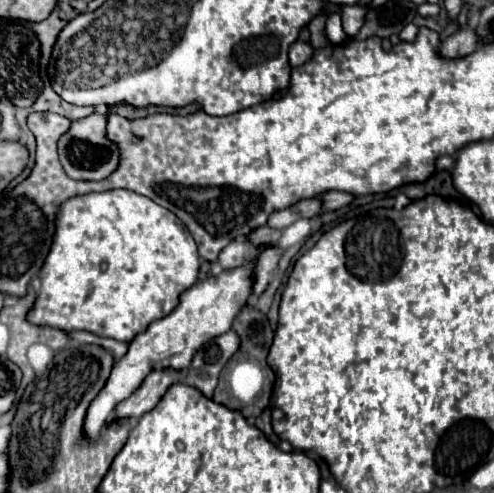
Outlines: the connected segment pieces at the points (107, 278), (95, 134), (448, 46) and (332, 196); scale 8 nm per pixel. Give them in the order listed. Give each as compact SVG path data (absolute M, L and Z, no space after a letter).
M126 189L88 193L68 199L56 219L52 249L40 271L42 289L28 319L34 325L50 325L64 331L92 331L116 341L132 341L152 321L170 315L180 295L198 281L198 249L186 225L152 199Z
M92 113L86 119L74 121L72 127L60 137L58 153L68 177L80 181L100 181L106 179L118 167L118 149L112 141L106 139L106 121L106 115Z
M464 27L464 29L460 29L458 33L454 33L452 37L446 39L440 45L438 53L444 59L462 59L466 55L472 55L476 51L476 47L478 47L478 37L474 35L472 29Z
M328 191L322 195L322 201L324 201L324 209L326 211L334 211L334 209L340 209L340 207L346 207L354 201L356 197L352 193L340 193L340 191Z

